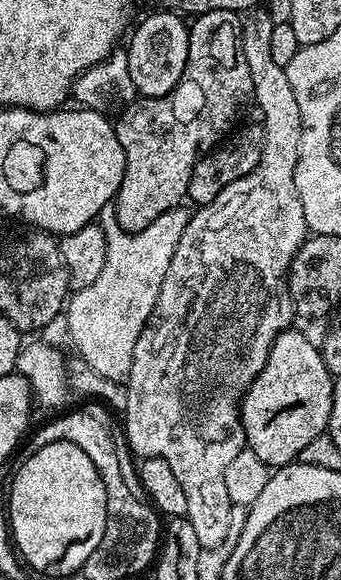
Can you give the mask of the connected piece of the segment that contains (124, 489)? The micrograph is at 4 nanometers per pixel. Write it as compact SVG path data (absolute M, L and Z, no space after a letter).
M95 404L99 405L83 405L80 409L68 408L66 411L60 412L60 417L53 418L48 425L41 426L35 434L32 432L26 438L25 449L27 453L35 453L51 441L77 443L77 447L81 447L81 451L85 451L85 455L89 455L89 459L93 459L93 467L97 467L97 471L105 483L107 512L110 514L114 509L125 509L125 507L119 507L123 503L137 503L145 494L134 476L127 477L127 472L130 469L132 472L133 469L133 454L128 446L127 438L124 430L121 428L120 422L117 420L116 414L114 417L106 409L106 404Z

